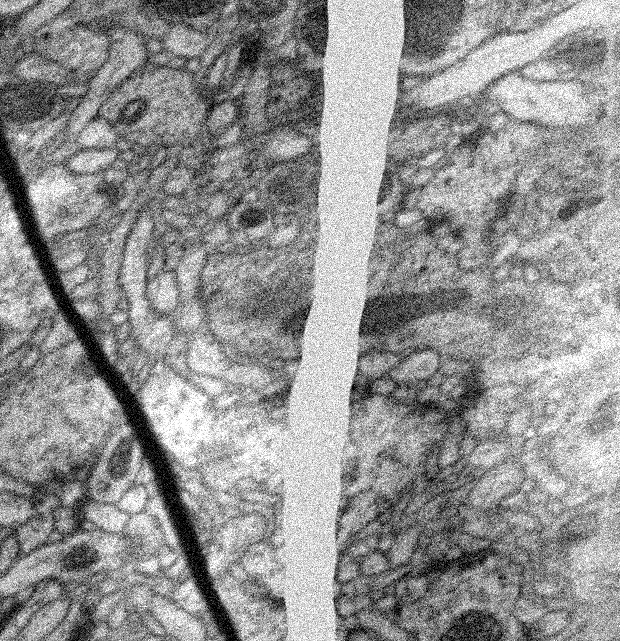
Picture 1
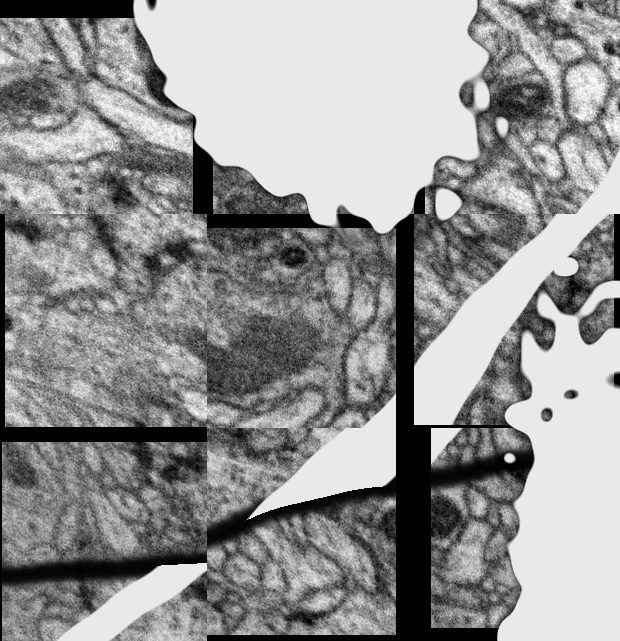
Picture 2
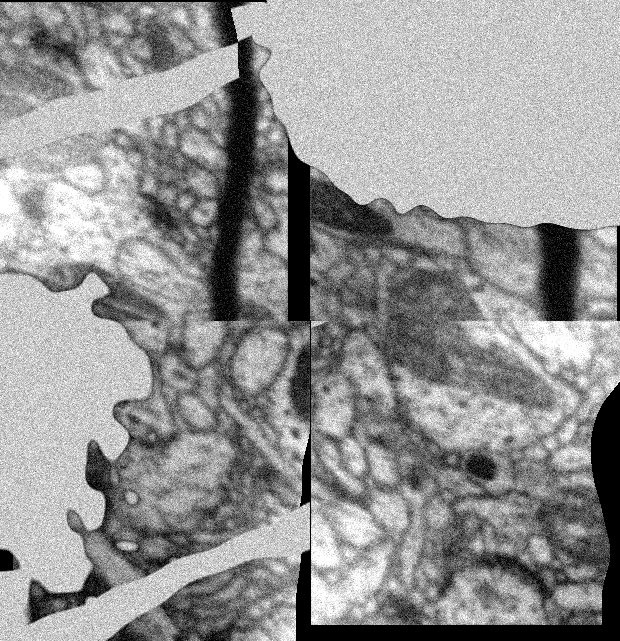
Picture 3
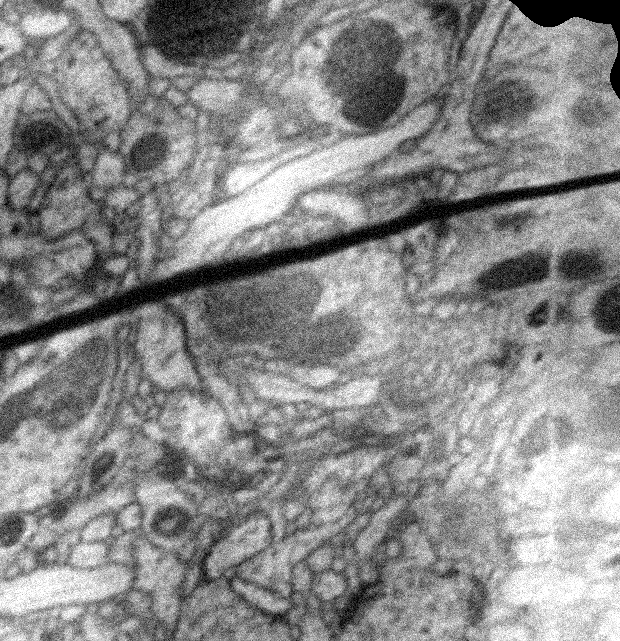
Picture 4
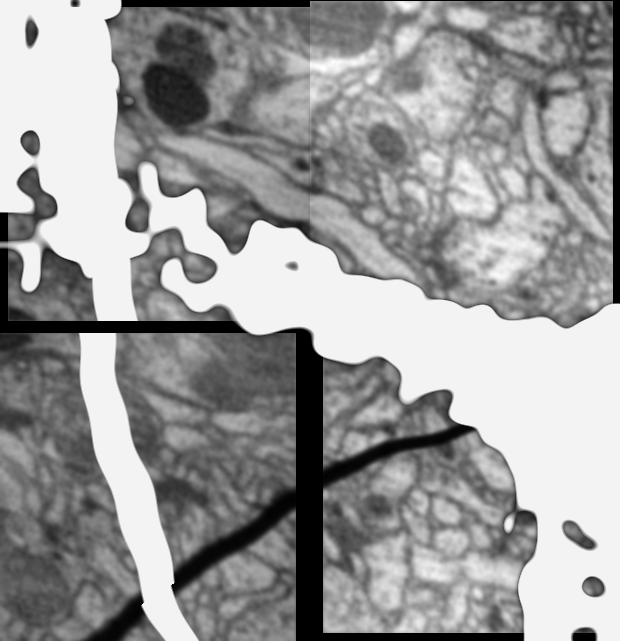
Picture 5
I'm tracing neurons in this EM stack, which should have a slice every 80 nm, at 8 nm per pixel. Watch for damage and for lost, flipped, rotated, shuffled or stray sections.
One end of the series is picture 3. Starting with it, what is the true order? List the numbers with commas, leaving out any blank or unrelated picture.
3, 5, 4, 2, 1

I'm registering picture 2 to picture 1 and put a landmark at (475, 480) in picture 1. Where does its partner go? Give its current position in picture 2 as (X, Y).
(142, 539)

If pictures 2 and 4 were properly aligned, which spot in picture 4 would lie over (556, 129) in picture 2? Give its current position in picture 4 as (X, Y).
(7, 165)

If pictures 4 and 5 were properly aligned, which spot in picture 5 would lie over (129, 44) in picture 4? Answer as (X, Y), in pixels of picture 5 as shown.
(400, 39)

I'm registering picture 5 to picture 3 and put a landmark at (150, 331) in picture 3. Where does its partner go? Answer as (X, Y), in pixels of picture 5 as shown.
(460, 97)

